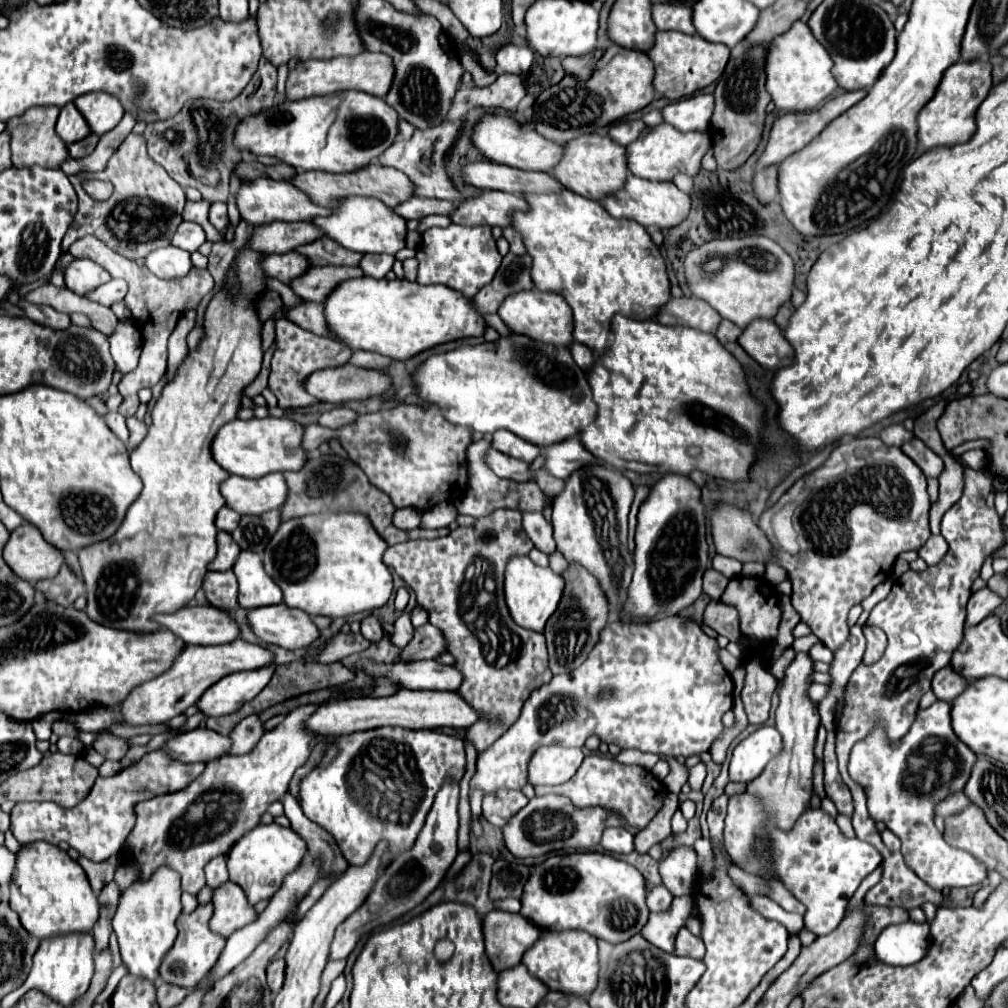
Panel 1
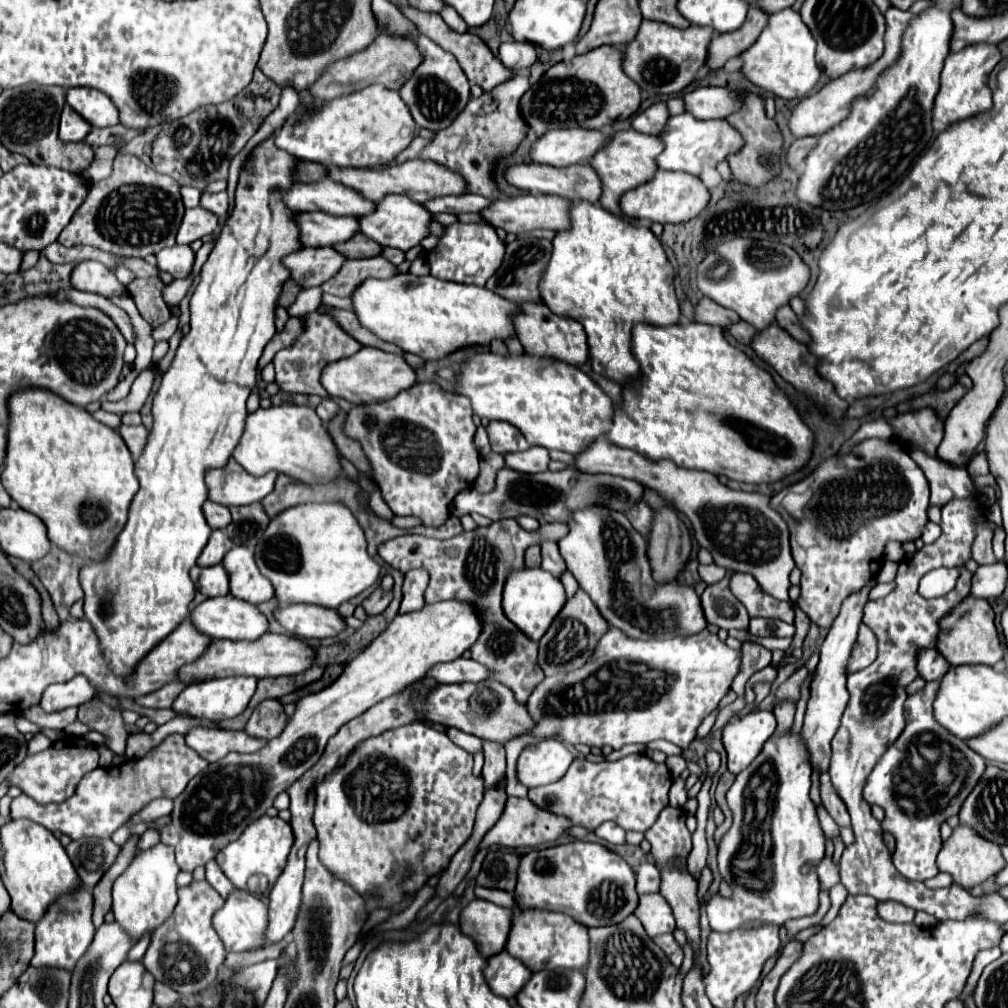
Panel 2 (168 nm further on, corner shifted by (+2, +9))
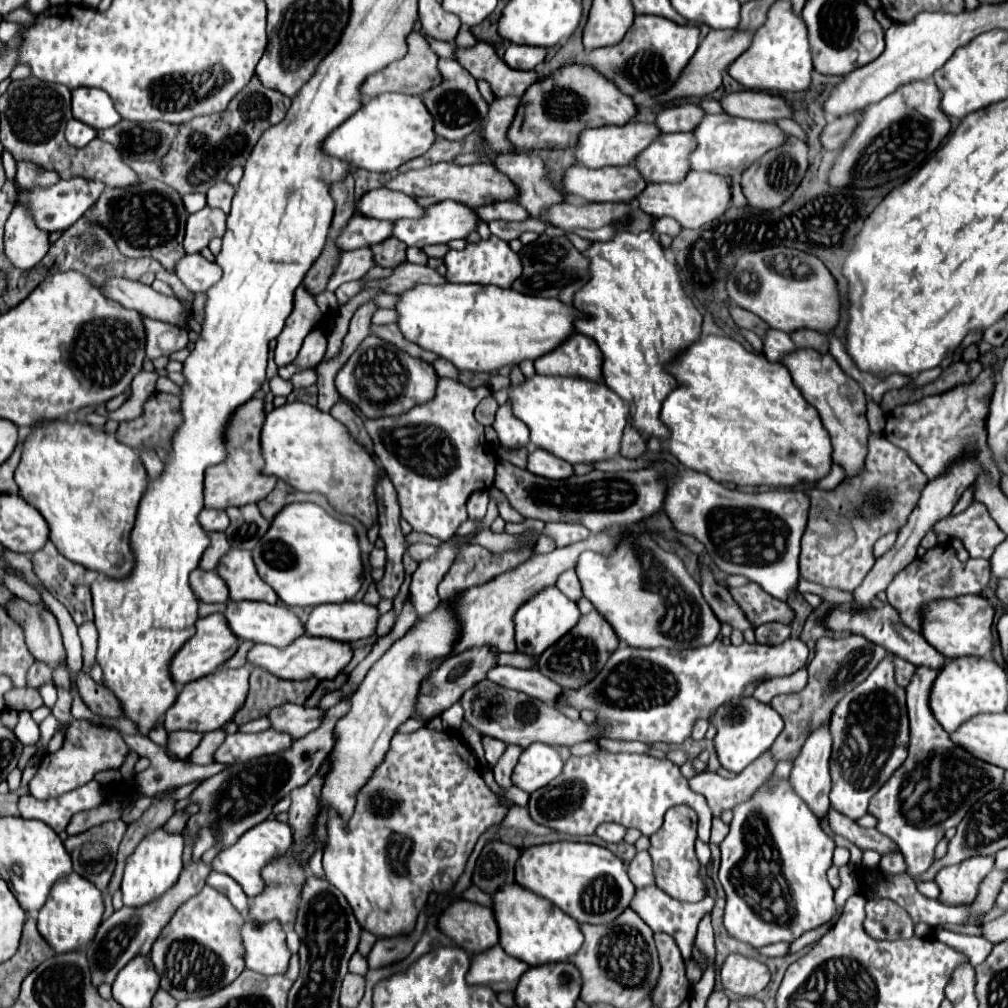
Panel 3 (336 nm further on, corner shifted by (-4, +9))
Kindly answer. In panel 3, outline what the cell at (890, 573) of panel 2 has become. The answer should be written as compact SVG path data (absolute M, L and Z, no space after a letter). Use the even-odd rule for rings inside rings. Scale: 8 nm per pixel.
M973 500L961 514L945 516L945 520L933 524L931 530L959 538L971 558L991 558L993 550L1007 538L989 516L987 508L977 500Z

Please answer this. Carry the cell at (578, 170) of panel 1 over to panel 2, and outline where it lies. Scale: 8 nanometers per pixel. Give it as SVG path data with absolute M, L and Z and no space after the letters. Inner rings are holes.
M625 130L625 132L615 132L613 138L611 138L611 144L607 144L603 150L599 150L595 154L595 158L591 158L591 166L599 172L601 180L603 180L603 196L601 196L601 206L639 226L639 220L637 218L629 218L621 212L621 206L619 206L619 198L629 192L631 188L637 188L639 184L645 184L647 180L651 180L655 176L655 172L659 170L657 168L657 158L663 152L663 140L661 136L651 136L651 134L641 134L637 130Z

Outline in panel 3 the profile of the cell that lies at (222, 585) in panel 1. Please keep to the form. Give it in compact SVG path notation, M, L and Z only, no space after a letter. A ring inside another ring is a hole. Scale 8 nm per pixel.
M201 568L191 572L189 584L197 596L197 600L201 602L227 602L229 600L229 592L227 592L227 584L225 580L221 580L217 576L217 572L205 572Z

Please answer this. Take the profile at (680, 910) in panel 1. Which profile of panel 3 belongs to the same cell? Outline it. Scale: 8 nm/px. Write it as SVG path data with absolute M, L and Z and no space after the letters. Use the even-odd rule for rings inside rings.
M649 886L649 888L641 888L637 890L637 896L631 902L631 908L643 918L643 922L653 930L653 932L665 932L671 934L683 956L691 956L691 944L693 944L693 936L697 934L697 924L703 918L703 914L709 910L709 906L705 906L705 902L697 902L697 904L689 904L689 902L679 902L675 898L671 898L669 894L665 894L661 888L657 886Z

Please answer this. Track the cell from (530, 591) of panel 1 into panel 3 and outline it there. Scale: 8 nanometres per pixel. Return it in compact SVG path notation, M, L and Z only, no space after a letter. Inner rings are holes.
M557 586L543 588L535 596L531 596L529 602L523 602L513 616L517 650L527 656L543 654L553 642L557 642L561 636L565 636L565 632L569 632L569 628L573 628L577 624L579 616L581 616L581 612L579 612L577 604L573 600L569 600Z

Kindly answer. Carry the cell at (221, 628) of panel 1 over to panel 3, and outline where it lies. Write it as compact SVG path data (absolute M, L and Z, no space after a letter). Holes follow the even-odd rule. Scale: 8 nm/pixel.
M241 600L241 602L227 602L225 618L229 628L235 632L239 640L251 640L251 642L263 642L271 646L287 646L291 640L301 636L303 624L299 618L287 608L287 606L277 606L277 604L267 604L267 602L251 602L251 600Z

